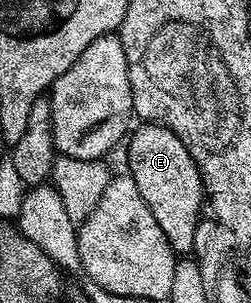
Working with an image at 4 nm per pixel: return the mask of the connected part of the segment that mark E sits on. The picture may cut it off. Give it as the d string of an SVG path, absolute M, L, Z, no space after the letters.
M144 123L131 132L128 143L127 174L132 176L134 185L138 185L138 193L142 193L142 201L150 205L154 213L154 221L162 228L162 233L170 241L177 253L192 251L195 229L202 219L206 207L204 182L200 176L194 157L182 145L182 141L160 123Z

